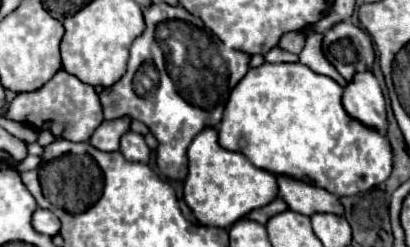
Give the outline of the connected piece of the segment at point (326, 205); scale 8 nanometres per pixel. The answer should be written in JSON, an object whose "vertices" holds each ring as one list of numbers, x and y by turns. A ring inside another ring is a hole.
{"vertices":[[278,177,280,197,288,203,288,207,296,213,312,217,314,213,334,213,344,215,344,207,340,199,326,189,306,185,302,181,294,181,290,177]]}

